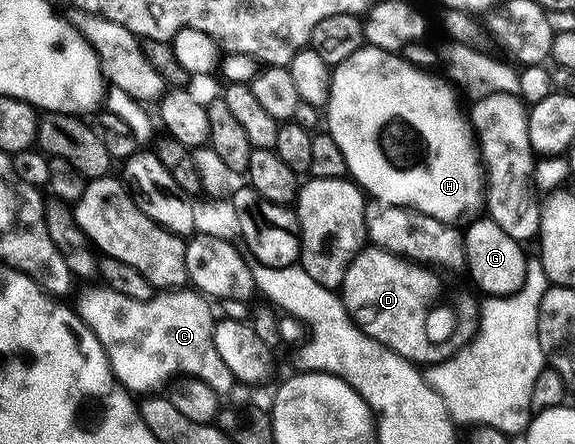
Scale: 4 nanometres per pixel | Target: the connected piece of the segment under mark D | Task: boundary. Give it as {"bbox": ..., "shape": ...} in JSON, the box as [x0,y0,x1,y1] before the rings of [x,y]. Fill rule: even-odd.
{"bbox":[338,247,482,367],"shape":[[[365,247],[352,260],[350,267],[346,267],[346,279],[342,279],[338,296],[352,316],[353,323],[370,335],[370,339],[382,343],[417,367],[431,367],[455,355],[476,336],[482,306],[471,288],[459,289],[456,285],[447,285],[440,281],[436,273],[439,272],[427,264],[409,261],[407,257],[396,257],[384,249]]]}

